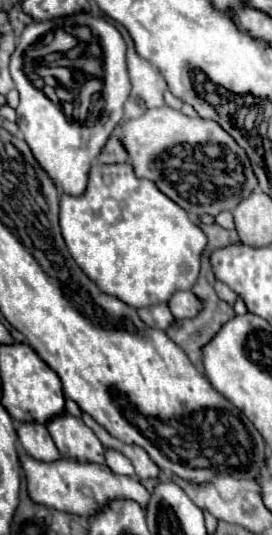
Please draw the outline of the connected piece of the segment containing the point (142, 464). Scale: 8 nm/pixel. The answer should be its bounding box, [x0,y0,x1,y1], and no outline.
[83,413,159,479]

